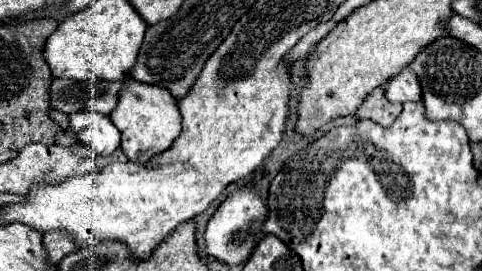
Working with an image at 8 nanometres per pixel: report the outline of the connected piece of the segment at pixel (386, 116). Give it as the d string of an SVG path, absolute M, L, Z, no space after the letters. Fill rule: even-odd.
M381 89L381 91L373 91L365 99L363 109L359 109L355 117L357 119L371 119L371 121L379 123L381 127L385 127L385 125L391 125L399 113L401 113L401 105L391 105L385 99L385 93Z

